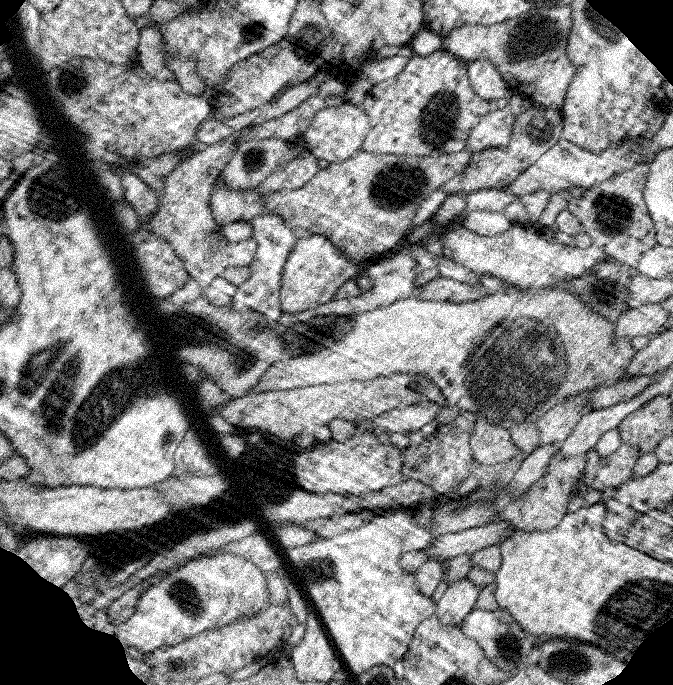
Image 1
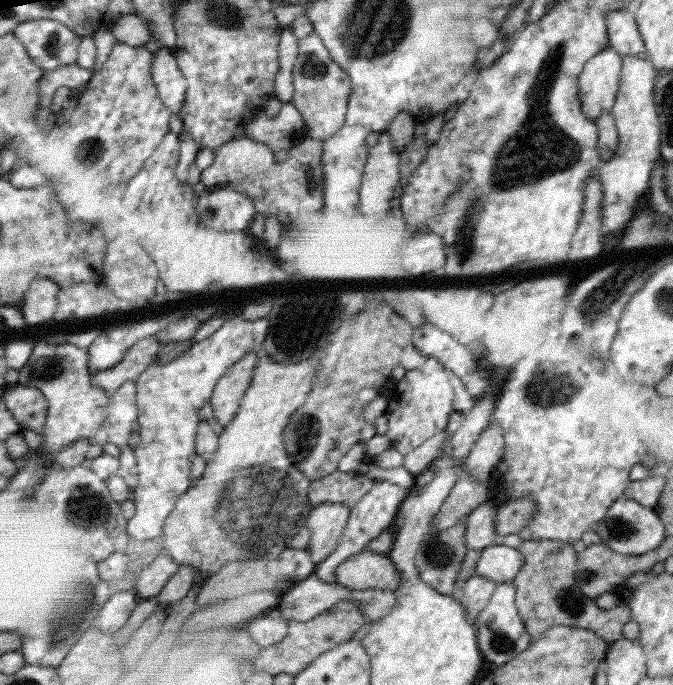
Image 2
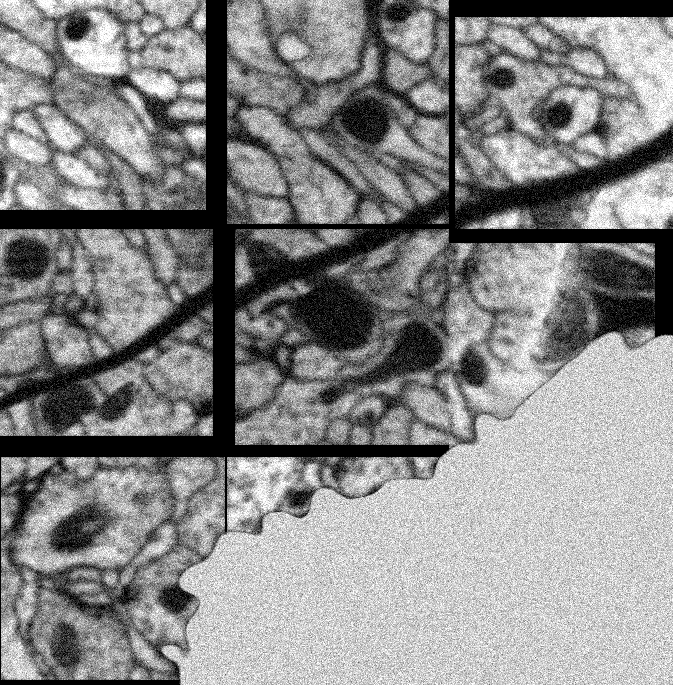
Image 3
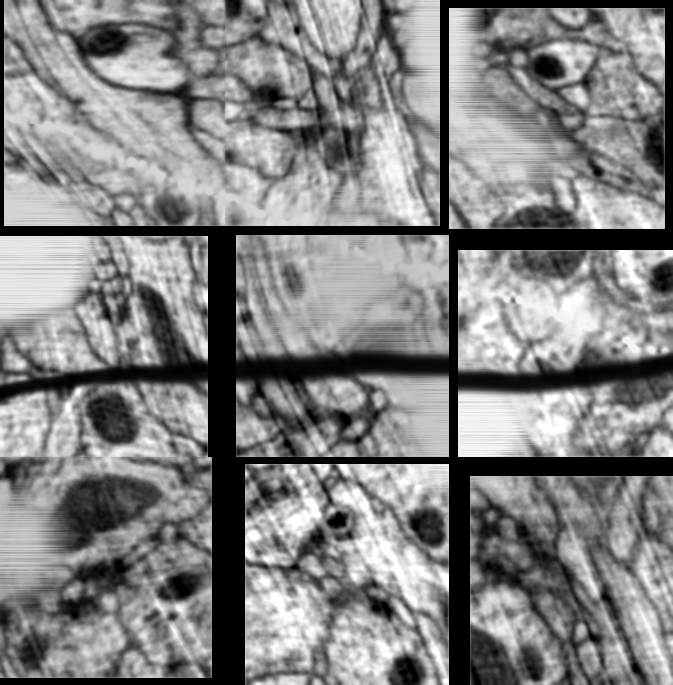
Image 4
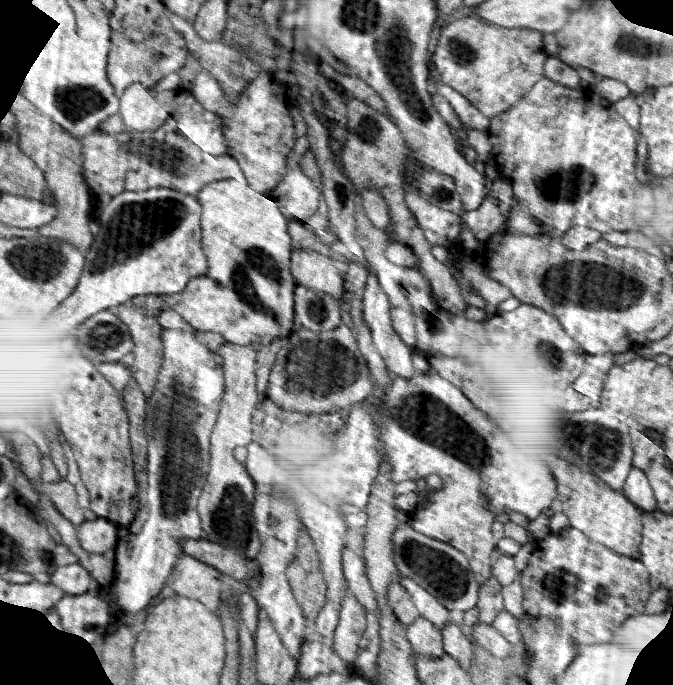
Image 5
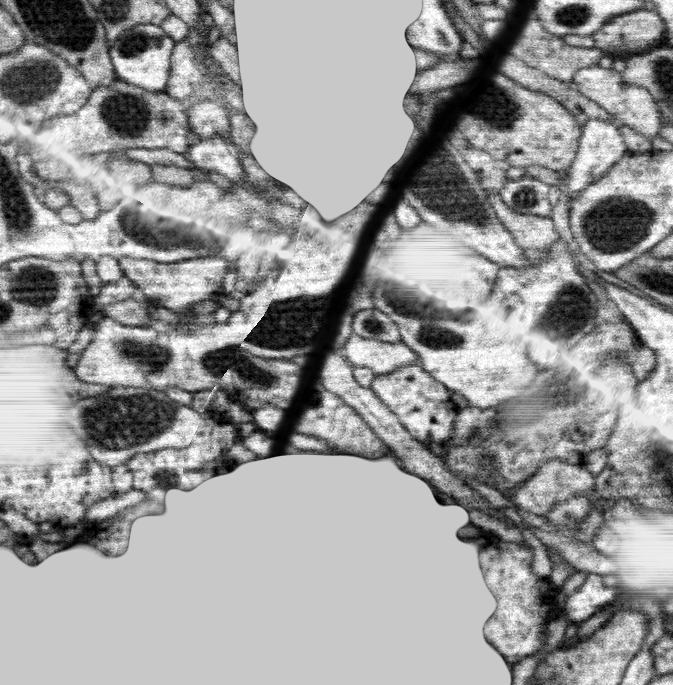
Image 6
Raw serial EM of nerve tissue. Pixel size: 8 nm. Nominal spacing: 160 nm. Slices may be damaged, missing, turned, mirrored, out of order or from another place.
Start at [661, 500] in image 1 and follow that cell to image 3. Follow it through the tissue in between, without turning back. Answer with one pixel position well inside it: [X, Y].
[243, 33]

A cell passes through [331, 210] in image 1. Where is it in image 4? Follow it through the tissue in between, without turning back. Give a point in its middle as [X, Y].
[54, 337]

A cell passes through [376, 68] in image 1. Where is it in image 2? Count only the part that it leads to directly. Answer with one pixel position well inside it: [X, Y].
[40, 303]

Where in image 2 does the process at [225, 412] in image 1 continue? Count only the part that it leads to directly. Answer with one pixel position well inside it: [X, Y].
[361, 357]

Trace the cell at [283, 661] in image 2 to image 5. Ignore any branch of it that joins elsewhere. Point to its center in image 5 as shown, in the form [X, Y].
[275, 667]

